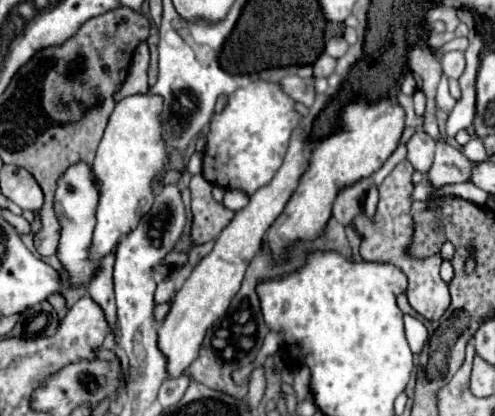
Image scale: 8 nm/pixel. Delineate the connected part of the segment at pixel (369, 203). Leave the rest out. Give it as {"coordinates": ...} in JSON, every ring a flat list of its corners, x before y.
{"coordinates":[[370,185,368,193,366,193,366,199,364,199,364,213,366,213,368,217,374,215,376,203,378,203,378,187,376,187,376,185]]}

